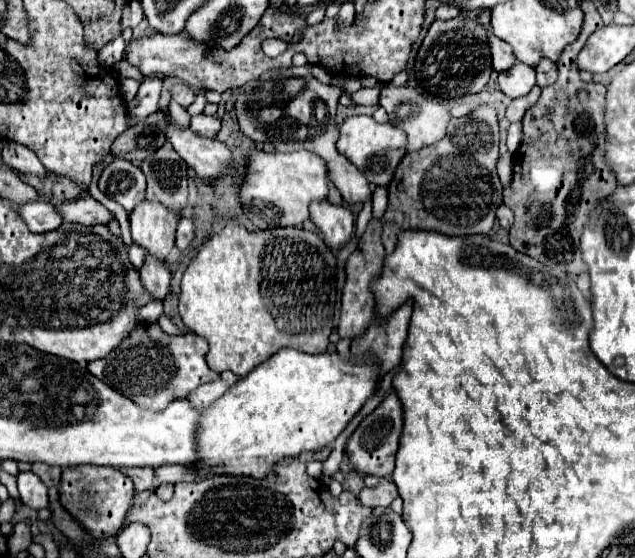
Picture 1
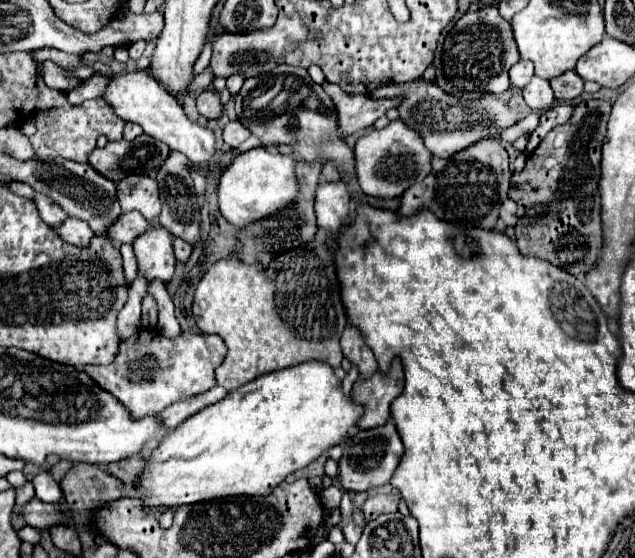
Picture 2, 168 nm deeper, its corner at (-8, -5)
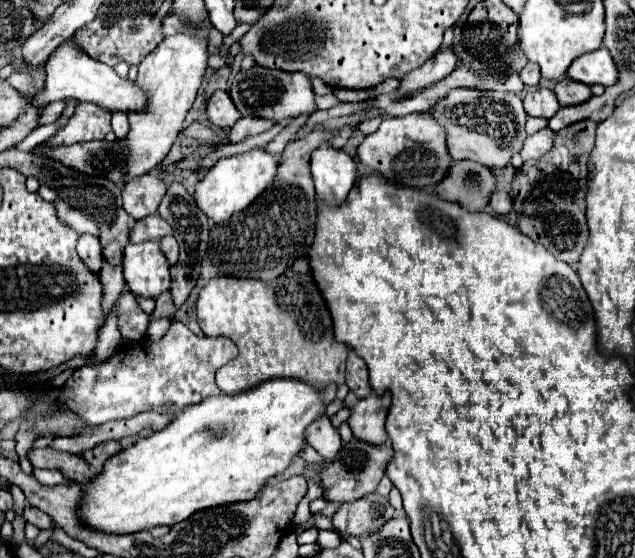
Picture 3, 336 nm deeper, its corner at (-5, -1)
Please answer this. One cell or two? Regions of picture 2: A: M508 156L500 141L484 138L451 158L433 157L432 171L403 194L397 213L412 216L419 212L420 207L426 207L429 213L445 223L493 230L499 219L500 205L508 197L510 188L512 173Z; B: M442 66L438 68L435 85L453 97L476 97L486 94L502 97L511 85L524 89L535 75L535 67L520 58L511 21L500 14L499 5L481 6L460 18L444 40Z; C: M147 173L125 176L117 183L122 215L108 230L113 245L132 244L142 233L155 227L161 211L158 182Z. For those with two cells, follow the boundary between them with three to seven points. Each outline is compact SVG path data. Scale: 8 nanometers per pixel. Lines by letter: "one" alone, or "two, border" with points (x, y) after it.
A: one
B: two, border (520, 60), (514, 63), (508, 70), (511, 84)
C: two, border (123, 213), (137, 210), (148, 219), (155, 221)

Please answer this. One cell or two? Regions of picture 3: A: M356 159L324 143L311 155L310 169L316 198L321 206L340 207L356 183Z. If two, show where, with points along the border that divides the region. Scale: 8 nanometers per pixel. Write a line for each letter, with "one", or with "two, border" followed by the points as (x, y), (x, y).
A: one

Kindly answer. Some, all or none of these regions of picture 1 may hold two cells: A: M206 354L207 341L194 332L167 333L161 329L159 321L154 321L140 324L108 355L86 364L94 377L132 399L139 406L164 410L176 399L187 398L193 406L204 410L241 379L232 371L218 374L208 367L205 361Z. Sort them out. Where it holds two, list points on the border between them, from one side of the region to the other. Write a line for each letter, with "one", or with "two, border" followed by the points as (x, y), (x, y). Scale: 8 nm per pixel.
A: two, border (220, 374), (217, 379), (198, 386), (187, 398)

